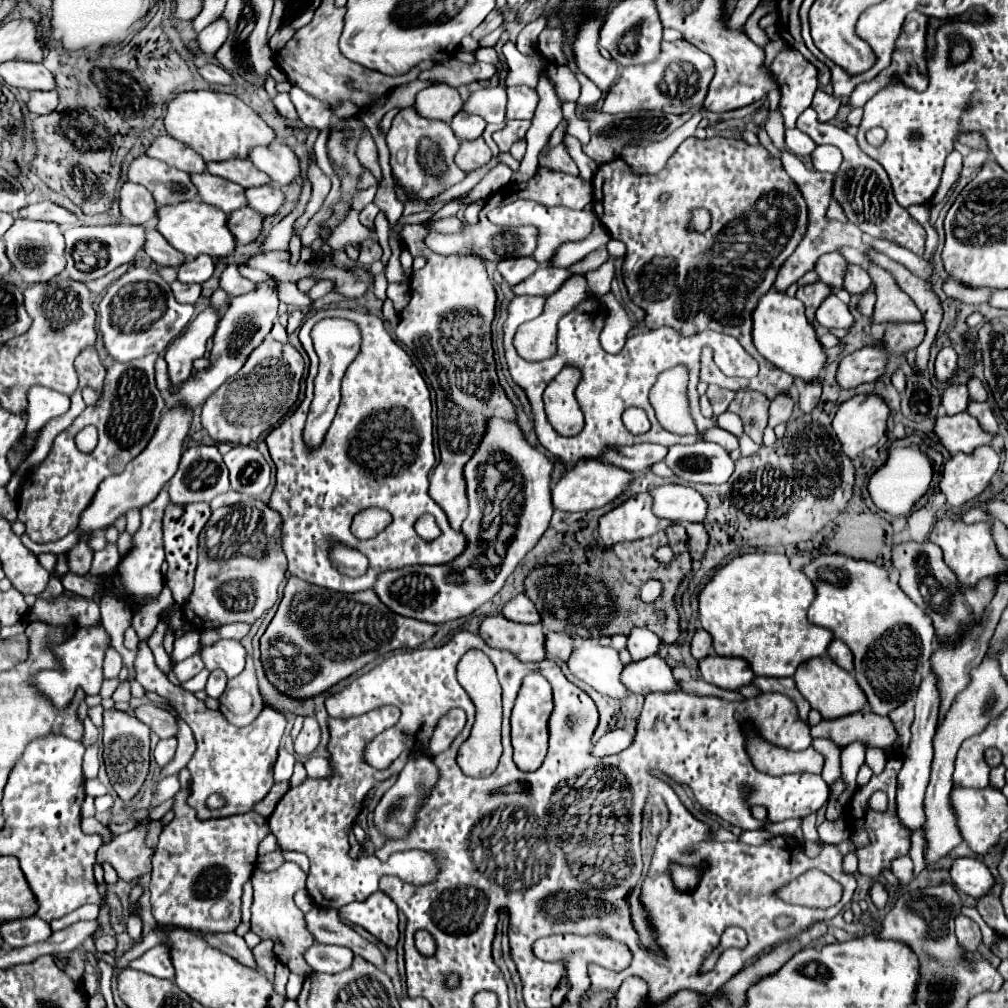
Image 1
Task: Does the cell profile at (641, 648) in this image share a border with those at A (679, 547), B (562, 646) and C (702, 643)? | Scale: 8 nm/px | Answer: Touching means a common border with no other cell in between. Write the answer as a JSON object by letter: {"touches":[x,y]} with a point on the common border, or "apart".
{"A":{"touches":[650,631]},"B":"apart","C":"apart"}

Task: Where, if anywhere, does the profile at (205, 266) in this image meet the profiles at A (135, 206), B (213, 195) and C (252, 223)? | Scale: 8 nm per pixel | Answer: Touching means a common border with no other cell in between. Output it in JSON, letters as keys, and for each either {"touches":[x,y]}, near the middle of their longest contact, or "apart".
{"A":"apart","B":"apart","C":"apart"}

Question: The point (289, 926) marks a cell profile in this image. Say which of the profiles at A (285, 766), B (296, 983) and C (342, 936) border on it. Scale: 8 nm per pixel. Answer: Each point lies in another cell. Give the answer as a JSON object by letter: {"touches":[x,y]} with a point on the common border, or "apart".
{"A":"apart","B":{"touches":[297,974]},"C":{"touches":[309,929]}}

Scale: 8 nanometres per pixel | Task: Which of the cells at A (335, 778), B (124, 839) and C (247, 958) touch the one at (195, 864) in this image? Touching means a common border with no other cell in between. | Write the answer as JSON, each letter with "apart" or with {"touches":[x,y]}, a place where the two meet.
{"A":{"touches":[269,825]},"B":{"touches":[152,861]},"C":{"touches":[218,933]}}

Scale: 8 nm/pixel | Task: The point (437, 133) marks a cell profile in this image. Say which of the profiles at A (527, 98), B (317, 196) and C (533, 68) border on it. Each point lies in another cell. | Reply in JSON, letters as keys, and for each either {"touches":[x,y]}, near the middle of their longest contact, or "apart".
{"A":"apart","B":"apart","C":"apart"}

